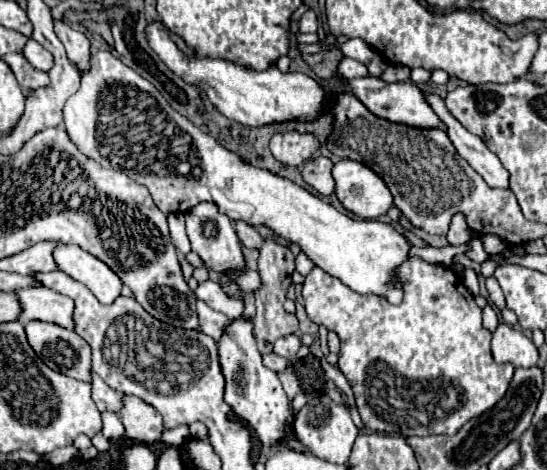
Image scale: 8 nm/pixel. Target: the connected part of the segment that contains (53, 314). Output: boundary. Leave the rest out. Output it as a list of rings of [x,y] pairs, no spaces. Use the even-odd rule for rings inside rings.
[[[30,287],[24,291],[16,291],[24,311],[20,315],[20,323],[28,323],[32,319],[56,323],[60,327],[72,329],[74,323],[74,301],[62,293],[56,293],[48,287]]]

